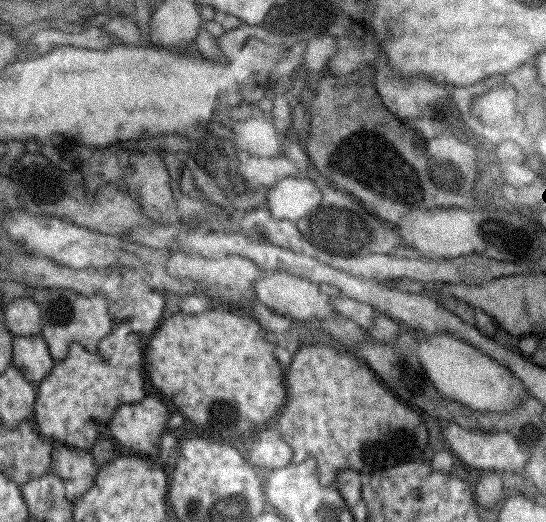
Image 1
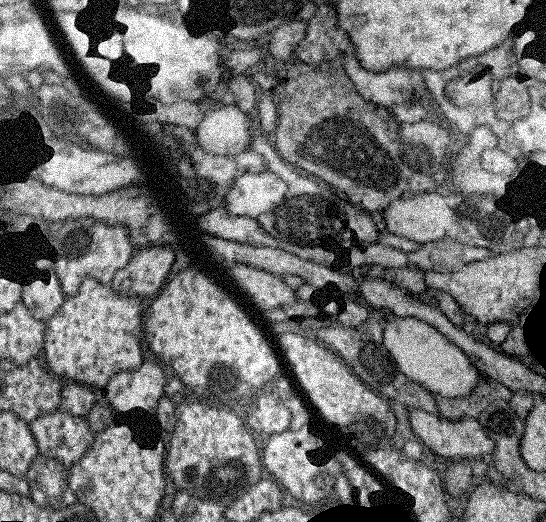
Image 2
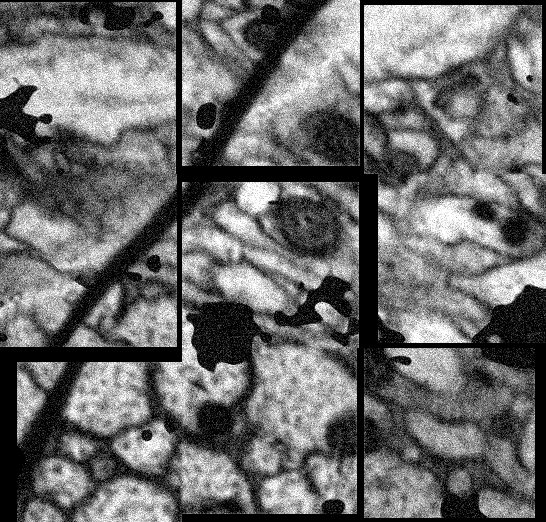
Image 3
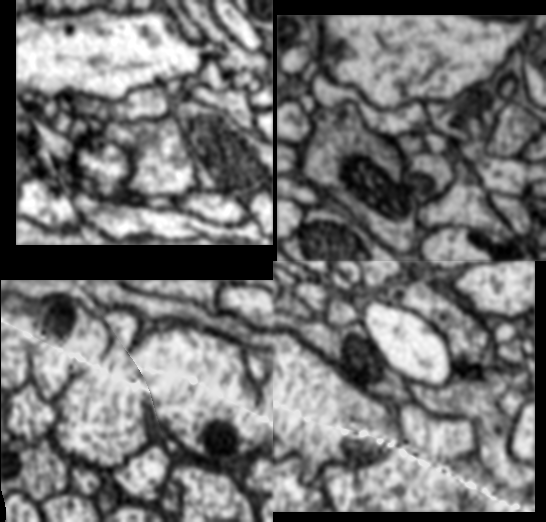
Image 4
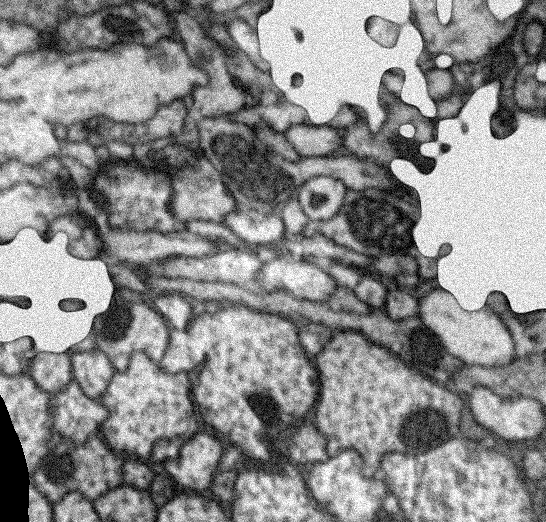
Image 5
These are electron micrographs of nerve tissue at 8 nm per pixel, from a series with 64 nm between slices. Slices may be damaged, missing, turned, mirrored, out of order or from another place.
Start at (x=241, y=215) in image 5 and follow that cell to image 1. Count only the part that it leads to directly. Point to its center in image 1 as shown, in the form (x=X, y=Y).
(x=149, y=235)

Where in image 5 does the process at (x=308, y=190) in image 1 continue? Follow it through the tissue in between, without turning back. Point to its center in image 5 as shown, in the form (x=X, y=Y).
(x=321, y=198)

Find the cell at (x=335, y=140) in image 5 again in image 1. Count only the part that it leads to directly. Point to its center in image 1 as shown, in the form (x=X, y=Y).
(x=258, y=138)

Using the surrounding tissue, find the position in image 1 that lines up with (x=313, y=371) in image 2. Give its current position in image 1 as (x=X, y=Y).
(x=344, y=383)

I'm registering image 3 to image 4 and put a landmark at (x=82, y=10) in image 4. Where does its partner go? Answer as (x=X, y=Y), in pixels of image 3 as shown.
(x=63, y=42)

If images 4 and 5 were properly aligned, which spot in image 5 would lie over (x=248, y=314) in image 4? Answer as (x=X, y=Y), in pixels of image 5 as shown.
(x=299, y=289)

